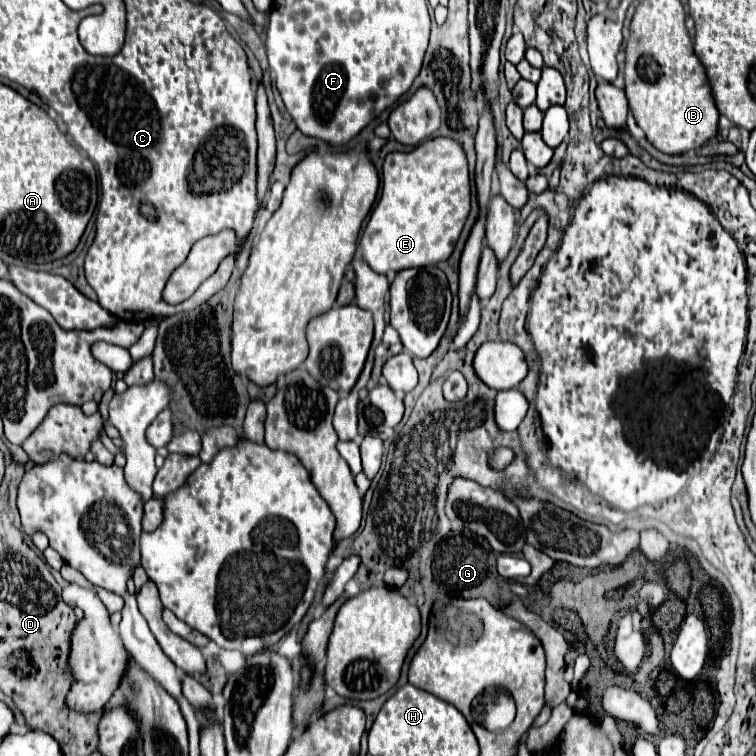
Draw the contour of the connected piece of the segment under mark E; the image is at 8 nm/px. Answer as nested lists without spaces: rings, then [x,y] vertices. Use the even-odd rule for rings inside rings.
[[[432,138],[412,152],[392,152],[382,166],[382,196],[360,236],[362,258],[378,274],[444,262],[454,250],[468,212],[470,176],[458,142]]]

